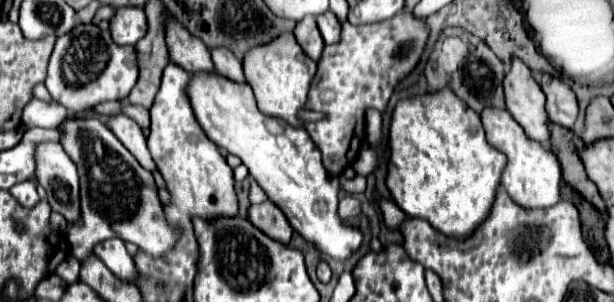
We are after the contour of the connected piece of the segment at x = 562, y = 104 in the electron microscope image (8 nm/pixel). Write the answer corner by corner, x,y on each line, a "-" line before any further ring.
542,72
540,86
546,94
548,118
564,128
572,128
578,116
578,102
572,88
548,72

